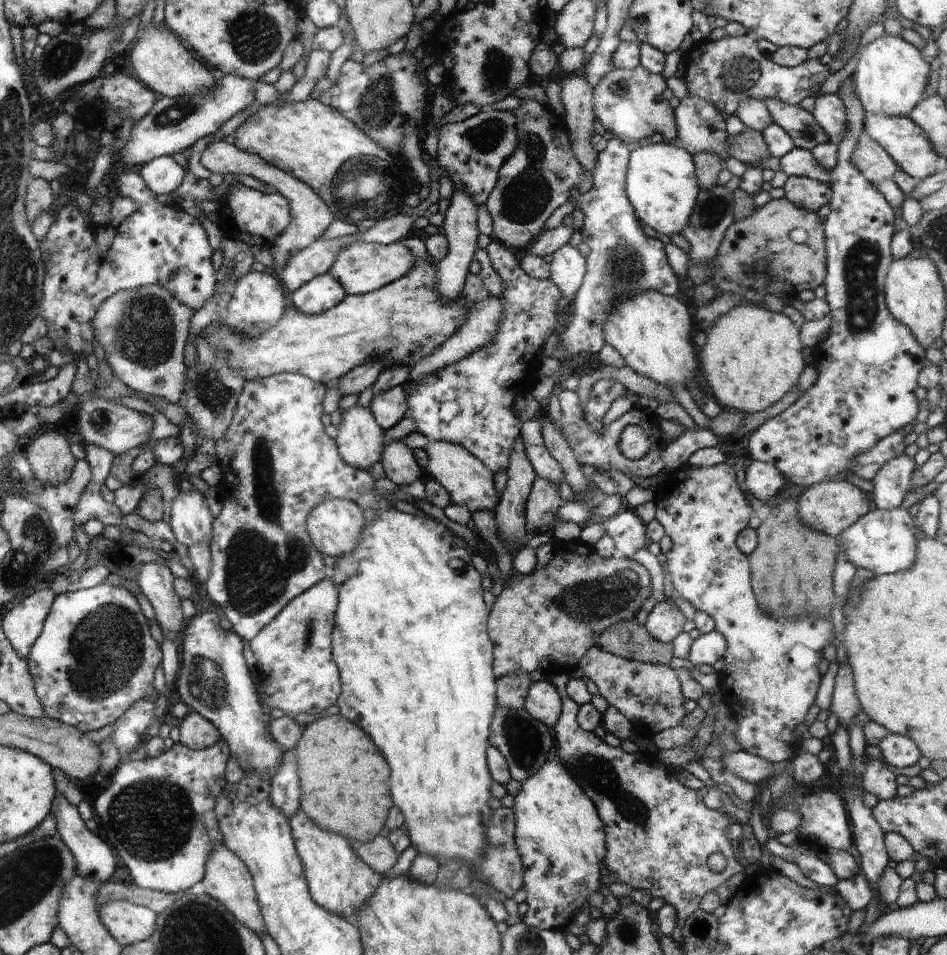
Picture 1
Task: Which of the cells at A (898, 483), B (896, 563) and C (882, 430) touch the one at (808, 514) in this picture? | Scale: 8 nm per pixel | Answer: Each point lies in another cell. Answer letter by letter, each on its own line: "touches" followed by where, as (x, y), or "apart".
A: touches (871, 499)
B: touches (853, 522)
C: touches (825, 481)

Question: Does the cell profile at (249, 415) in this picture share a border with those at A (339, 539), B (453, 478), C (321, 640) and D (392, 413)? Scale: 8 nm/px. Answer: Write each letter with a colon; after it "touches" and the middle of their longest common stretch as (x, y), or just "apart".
A: touches (312, 510)
B: apart
C: touches (312, 587)
D: apart

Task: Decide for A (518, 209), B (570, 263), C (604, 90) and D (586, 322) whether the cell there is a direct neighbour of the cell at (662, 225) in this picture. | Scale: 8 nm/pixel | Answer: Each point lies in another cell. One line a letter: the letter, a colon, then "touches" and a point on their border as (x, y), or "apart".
A: apart
B: apart
C: touches (640, 142)
D: touches (625, 187)

